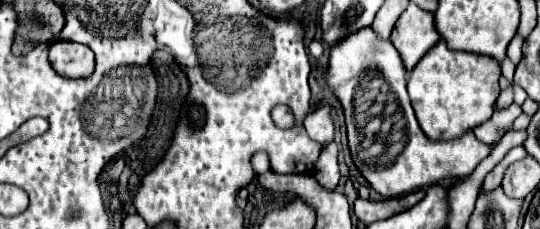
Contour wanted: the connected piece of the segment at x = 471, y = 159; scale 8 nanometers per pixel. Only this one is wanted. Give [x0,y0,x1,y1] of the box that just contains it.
[325,27,491,199]

